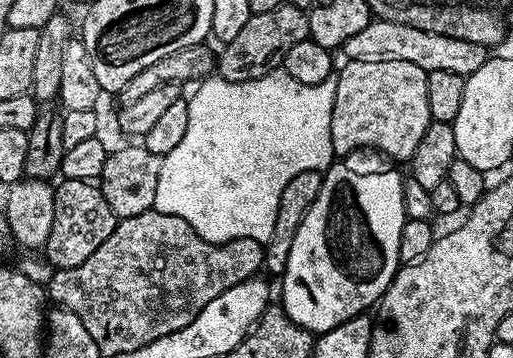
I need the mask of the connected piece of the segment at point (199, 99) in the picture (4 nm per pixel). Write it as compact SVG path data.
M277 70L257 80L230 82L208 78L195 85L196 93L187 97L190 126L170 154L162 157L162 174L158 174L158 190L154 194L155 211L174 214L186 222L211 244L231 244L238 238L254 238L267 244L274 234L274 218L278 218L278 198L286 190L286 182L306 170L320 172L333 163L330 142L330 114L334 110L335 79L306 86L298 78Z

